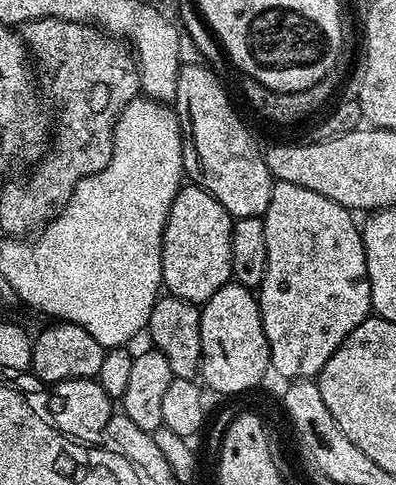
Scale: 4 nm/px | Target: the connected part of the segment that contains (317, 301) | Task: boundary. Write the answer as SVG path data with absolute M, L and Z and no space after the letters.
M274 184L272 201L268 201L268 209L261 216L264 241L268 245L268 269L256 294L270 350L270 365L273 374L278 374L282 381L314 379L321 375L324 365L328 365L328 357L336 353L344 337L348 337L356 325L371 318L368 265L362 232L353 218L350 208L328 201L328 197L320 197L320 193L312 193L312 189L304 189L304 185Z

